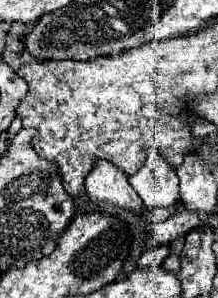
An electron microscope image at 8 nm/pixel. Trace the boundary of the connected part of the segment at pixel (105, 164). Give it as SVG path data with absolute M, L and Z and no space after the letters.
M96 160L94 168L84 180L86 196L92 202L110 202L126 210L140 210L142 200L128 184L126 174L108 160Z

